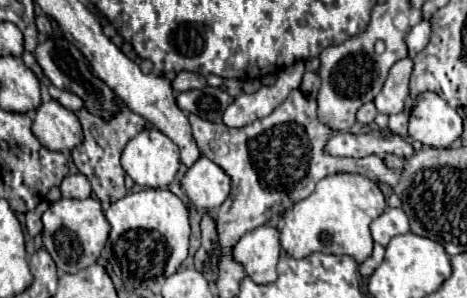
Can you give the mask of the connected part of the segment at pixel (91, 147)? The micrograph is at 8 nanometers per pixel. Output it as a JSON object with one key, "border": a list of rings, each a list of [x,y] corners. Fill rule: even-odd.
{"border":[[[126,106],[112,118],[112,120],[102,120],[98,116],[92,116],[86,108],[78,112],[78,120],[84,128],[84,142],[72,150],[72,160],[76,168],[90,180],[94,194],[102,202],[116,202],[126,196],[124,188],[124,170],[120,166],[120,154],[124,146],[128,144],[130,138],[134,138],[138,132],[144,130],[146,120],[134,112],[130,112]]]}

